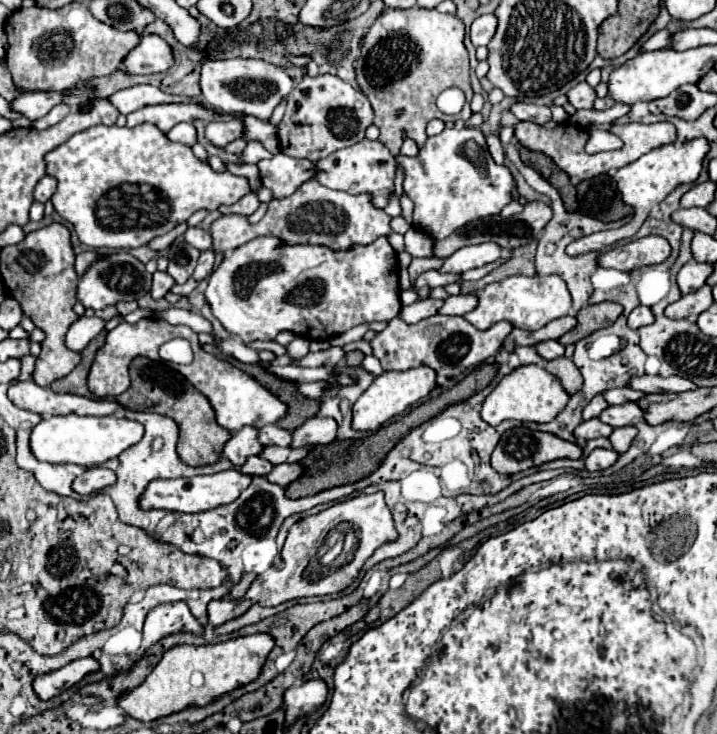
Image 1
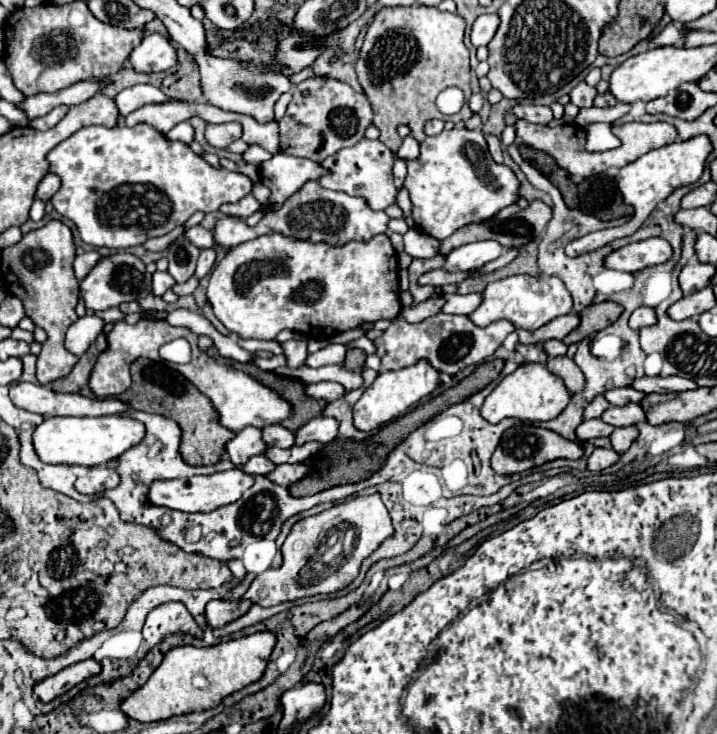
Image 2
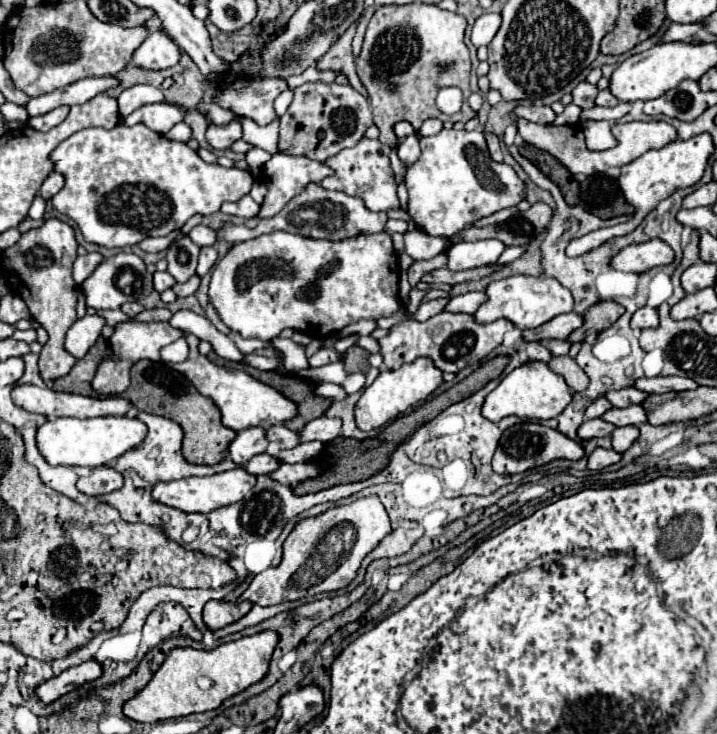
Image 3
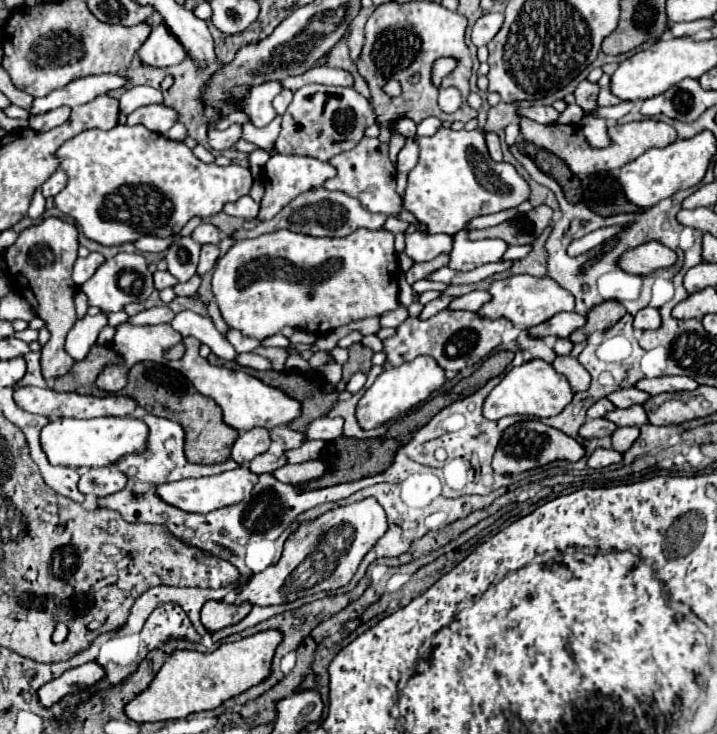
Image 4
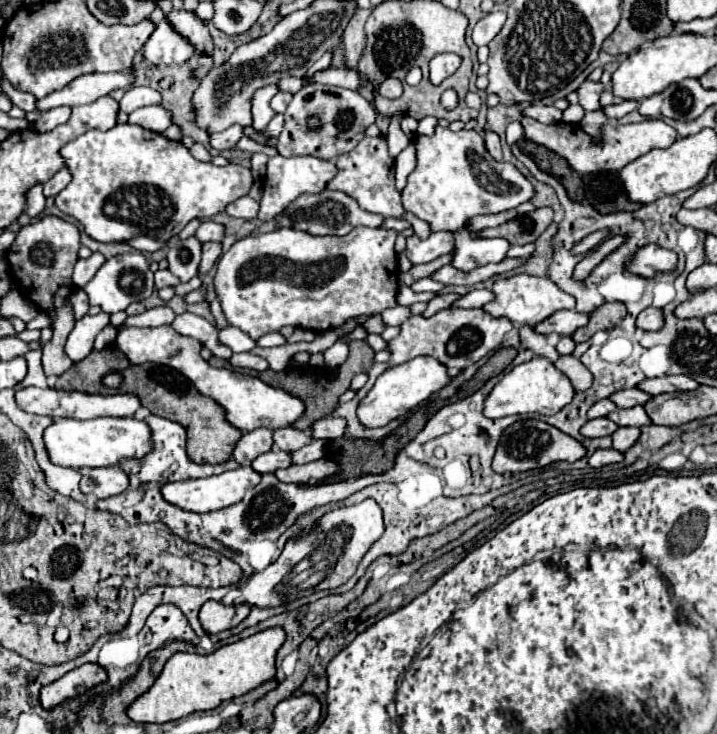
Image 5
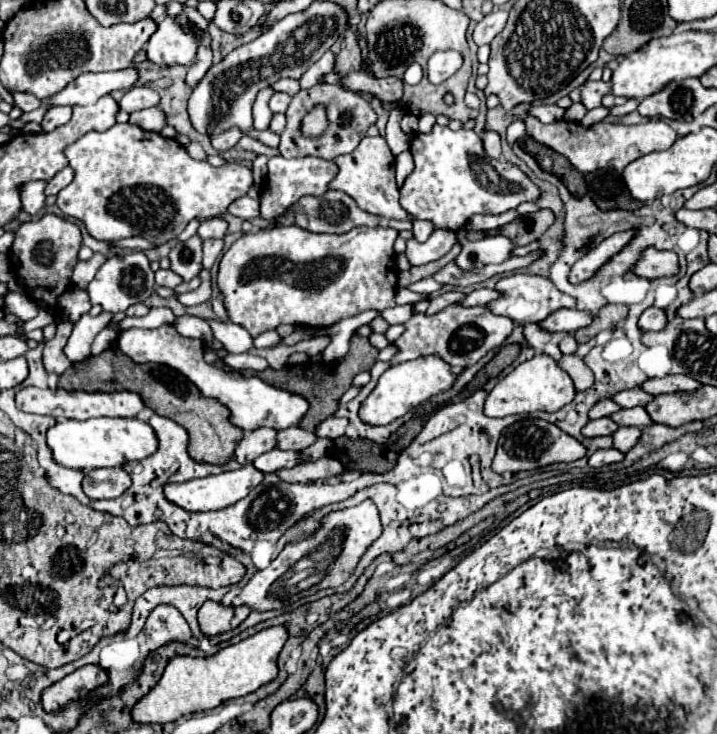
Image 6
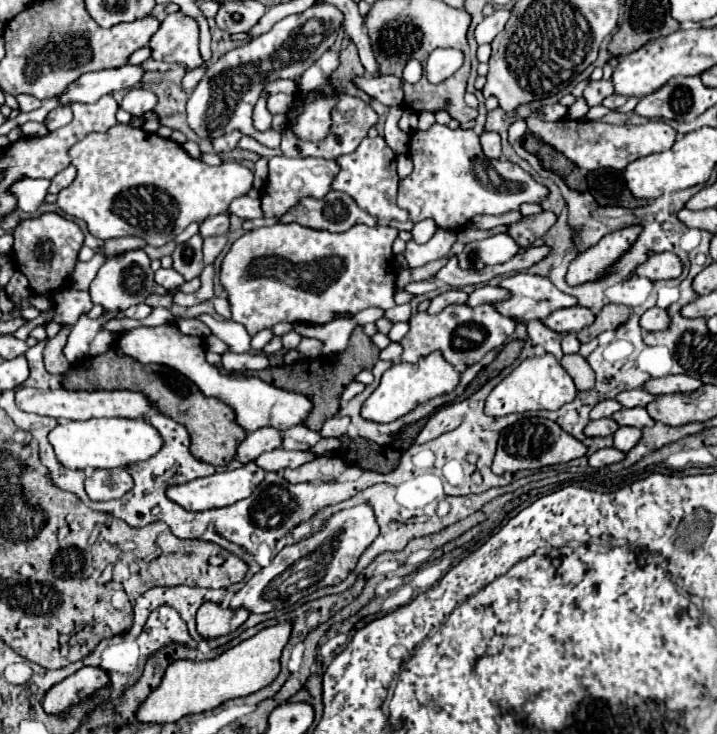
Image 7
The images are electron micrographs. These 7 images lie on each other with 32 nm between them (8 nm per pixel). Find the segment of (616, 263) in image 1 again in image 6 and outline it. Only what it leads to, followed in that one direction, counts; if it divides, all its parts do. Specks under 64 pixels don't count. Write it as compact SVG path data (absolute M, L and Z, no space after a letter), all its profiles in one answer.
M648 248L648 250L642 254L642 258L636 262L634 272L636 272L638 276L648 278L648 280L666 278L666 276L676 276L676 274L680 272L678 256L676 256L674 252Z

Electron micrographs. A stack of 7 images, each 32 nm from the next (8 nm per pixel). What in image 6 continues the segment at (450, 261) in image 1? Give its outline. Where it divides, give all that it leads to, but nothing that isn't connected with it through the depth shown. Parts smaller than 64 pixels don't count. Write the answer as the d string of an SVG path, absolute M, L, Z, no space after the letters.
M462 232L456 234L458 242L462 244L462 252L456 258L456 264L462 270L474 270L482 268L486 264L500 264L512 256L512 250L516 248L512 240L506 240L506 236L486 236L484 240L468 242L462 238Z

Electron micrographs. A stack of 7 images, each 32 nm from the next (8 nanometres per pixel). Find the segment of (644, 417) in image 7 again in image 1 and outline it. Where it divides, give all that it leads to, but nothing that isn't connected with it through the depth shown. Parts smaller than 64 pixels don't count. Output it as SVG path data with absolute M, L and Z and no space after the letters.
M626 402L622 406L608 406L598 418L610 424L612 428L620 428L620 426L630 426L634 420L642 420L644 416L636 402Z

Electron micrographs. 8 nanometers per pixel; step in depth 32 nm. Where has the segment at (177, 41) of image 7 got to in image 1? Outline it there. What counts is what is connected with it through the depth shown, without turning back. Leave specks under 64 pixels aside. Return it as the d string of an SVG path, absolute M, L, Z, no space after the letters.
M158 34L144 36L140 44L126 56L124 70L130 74L166 72L174 64L174 52Z

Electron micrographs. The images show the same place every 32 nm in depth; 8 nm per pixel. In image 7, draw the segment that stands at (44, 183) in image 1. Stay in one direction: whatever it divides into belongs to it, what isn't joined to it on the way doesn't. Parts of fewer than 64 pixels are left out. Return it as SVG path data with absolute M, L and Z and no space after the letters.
M68 166L68 168L64 168L62 172L58 172L58 174L52 178L52 184L50 184L48 192L58 194L58 192L64 190L66 186L70 186L72 180L74 180L74 166Z

